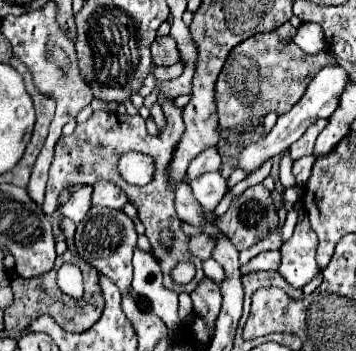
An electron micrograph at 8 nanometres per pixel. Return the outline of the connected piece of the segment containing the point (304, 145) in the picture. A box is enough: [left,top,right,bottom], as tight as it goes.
[290,120,326,160]

